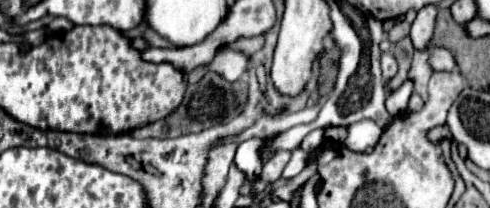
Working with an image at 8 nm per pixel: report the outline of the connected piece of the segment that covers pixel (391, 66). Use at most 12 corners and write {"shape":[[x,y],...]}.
{"shape":[[392,53],[382,55],[382,75],[384,79],[394,77],[398,71]]}

